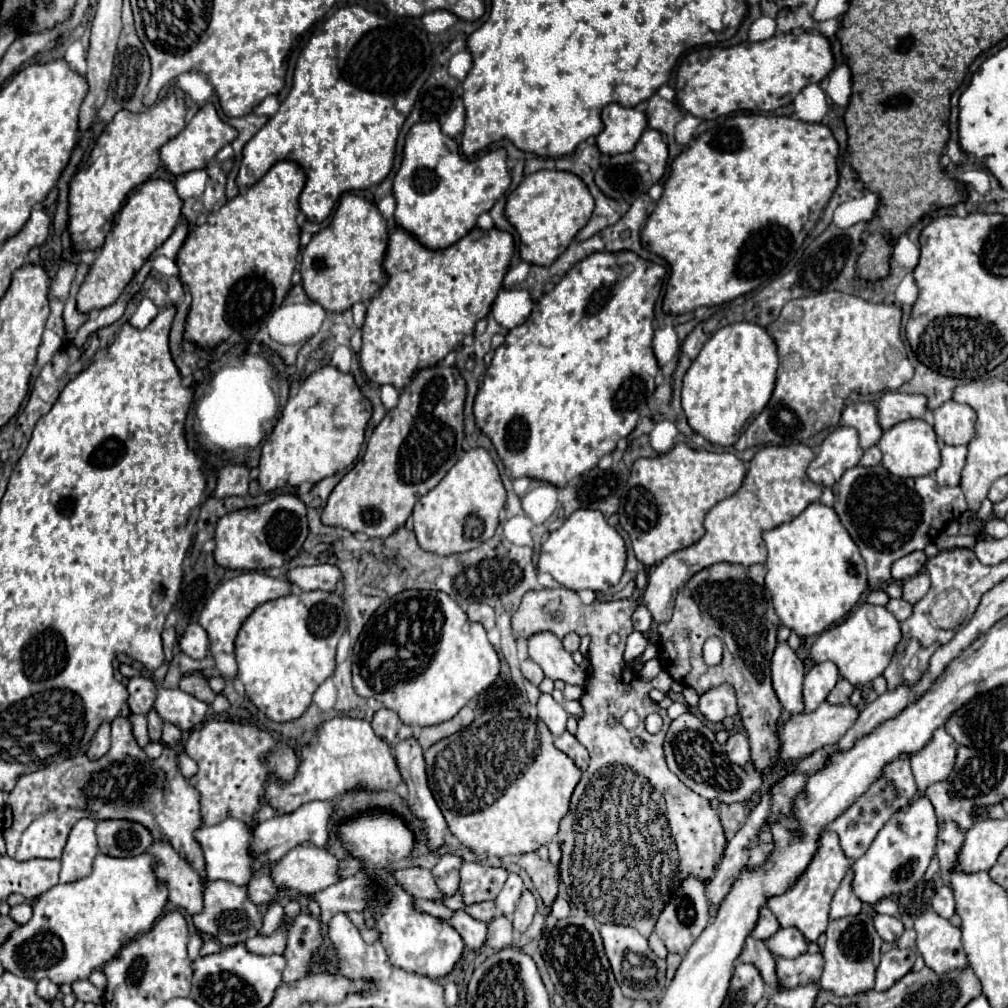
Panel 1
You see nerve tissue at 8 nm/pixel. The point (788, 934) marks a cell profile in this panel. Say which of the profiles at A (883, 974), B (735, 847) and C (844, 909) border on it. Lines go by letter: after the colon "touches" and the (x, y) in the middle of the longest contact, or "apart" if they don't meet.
A: apart
B: apart
C: apart

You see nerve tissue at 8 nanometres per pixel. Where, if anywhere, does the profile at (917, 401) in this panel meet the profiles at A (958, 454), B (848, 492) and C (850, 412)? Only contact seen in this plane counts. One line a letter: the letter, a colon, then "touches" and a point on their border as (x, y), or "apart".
A: apart
B: apart
C: touches (876, 416)

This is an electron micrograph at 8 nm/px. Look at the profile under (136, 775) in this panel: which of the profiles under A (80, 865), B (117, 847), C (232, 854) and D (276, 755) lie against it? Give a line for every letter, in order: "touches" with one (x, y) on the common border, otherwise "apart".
A: touches (72, 828)
B: touches (132, 821)
C: touches (201, 852)
D: touches (199, 799)

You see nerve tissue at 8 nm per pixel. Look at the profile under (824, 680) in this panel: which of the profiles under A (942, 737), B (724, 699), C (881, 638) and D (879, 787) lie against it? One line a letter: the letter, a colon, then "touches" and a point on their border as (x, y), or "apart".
A: apart
B: apart
C: touches (832, 663)
D: apart

